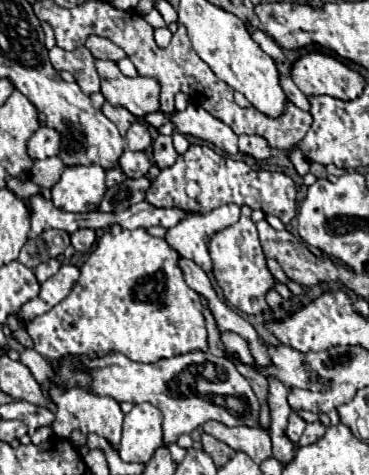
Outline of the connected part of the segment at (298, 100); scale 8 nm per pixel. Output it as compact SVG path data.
M281 76L281 88L285 90L285 94L287 94L287 98L289 98L289 102L293 102L297 108L301 108L301 110L305 110L305 112L309 112L309 108L311 108L311 104L309 104L309 98L293 84L293 80L291 78L285 78L285 76Z

